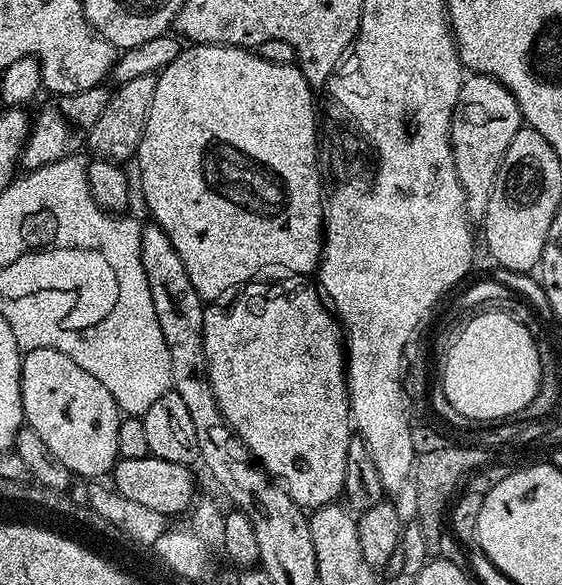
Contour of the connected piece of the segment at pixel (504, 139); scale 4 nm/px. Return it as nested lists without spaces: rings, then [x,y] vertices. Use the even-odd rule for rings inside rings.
[[[474,73],[462,80],[449,134],[455,167],[459,183],[465,192],[465,205],[469,209],[470,218],[484,218],[493,182],[497,179],[497,169],[501,166],[507,147],[511,147],[511,139],[515,139],[522,128],[523,118],[519,103],[515,95],[511,95],[507,87],[503,87],[503,83],[486,73]]]

